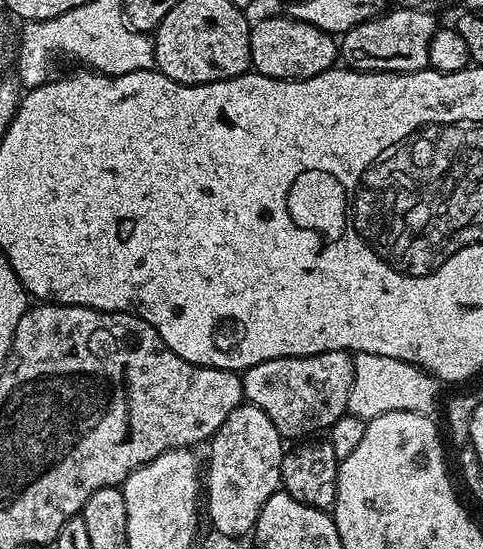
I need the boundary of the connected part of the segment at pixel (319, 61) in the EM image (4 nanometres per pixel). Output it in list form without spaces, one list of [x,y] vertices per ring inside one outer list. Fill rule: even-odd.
[[[290,16],[263,18],[251,28],[251,65],[254,73],[270,78],[308,78],[332,69],[337,62],[337,42],[334,37],[313,24],[305,24]]]

